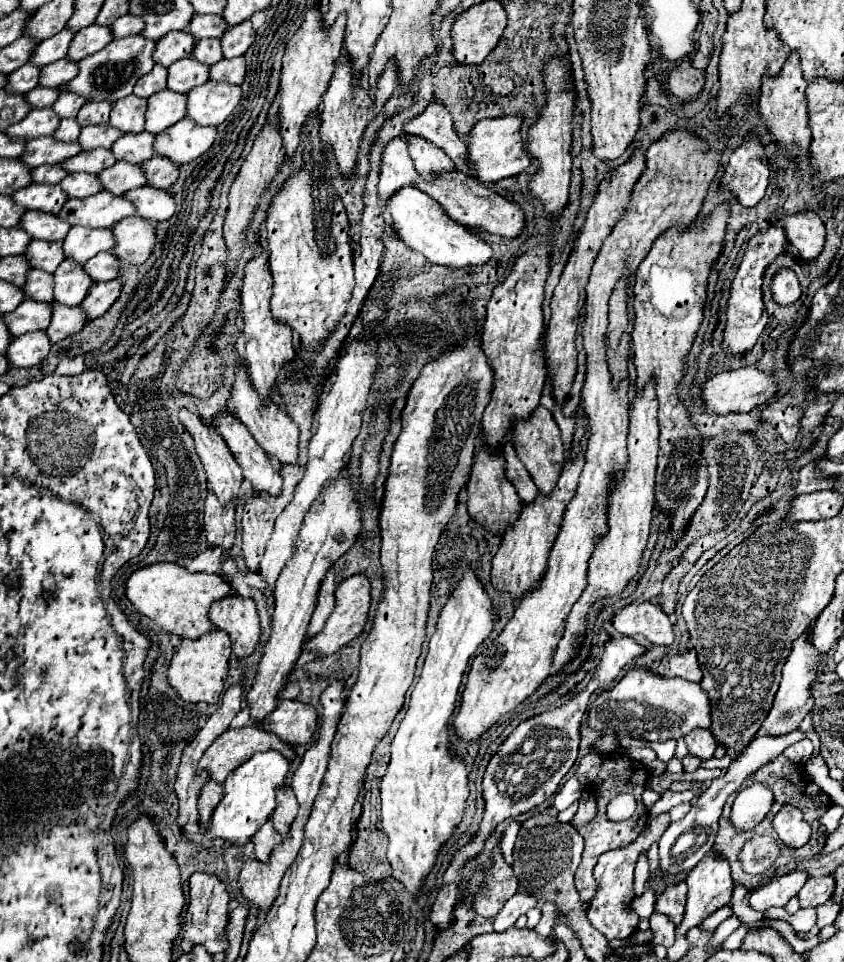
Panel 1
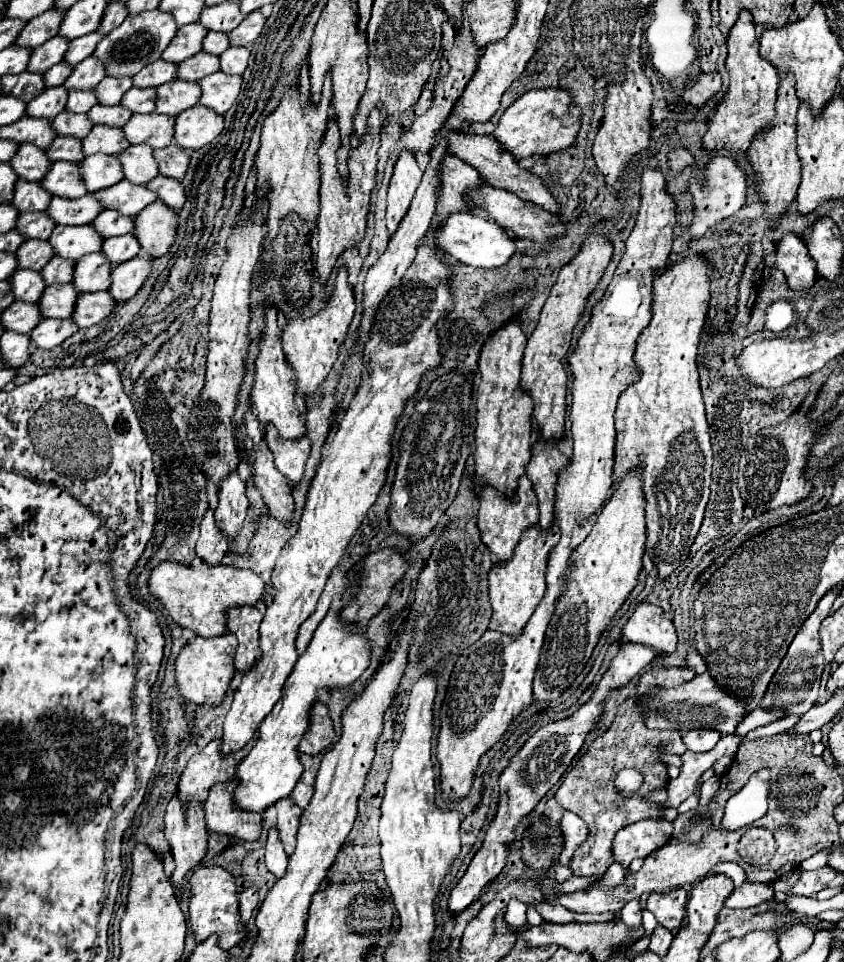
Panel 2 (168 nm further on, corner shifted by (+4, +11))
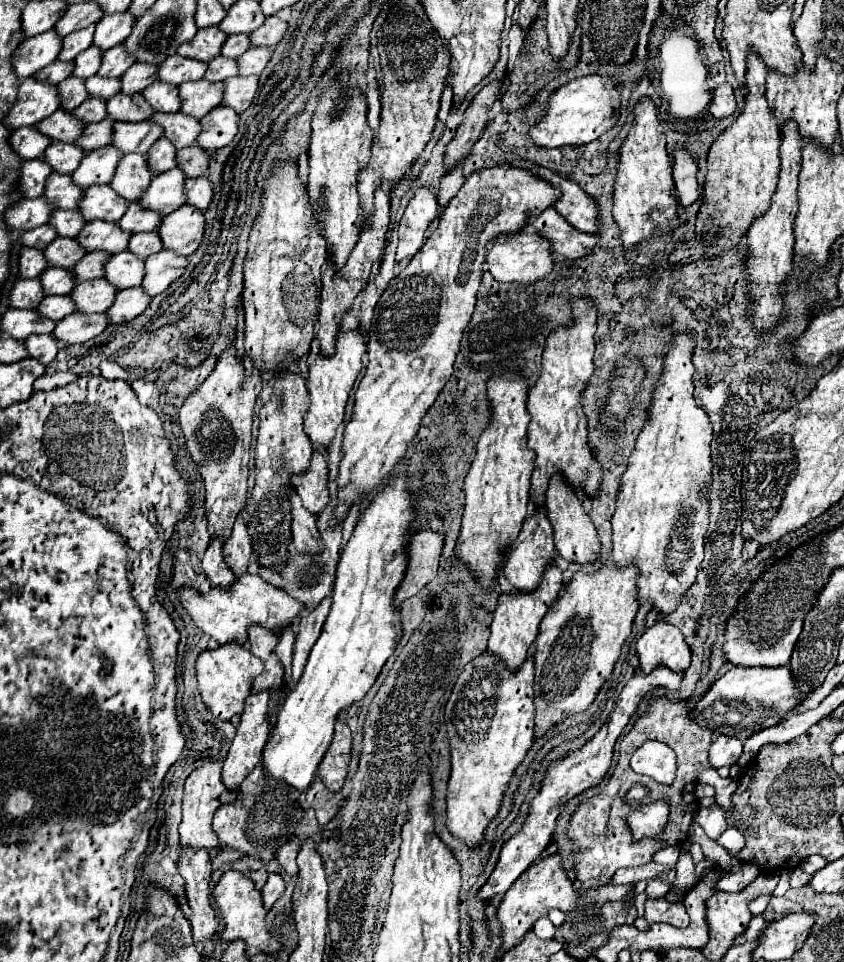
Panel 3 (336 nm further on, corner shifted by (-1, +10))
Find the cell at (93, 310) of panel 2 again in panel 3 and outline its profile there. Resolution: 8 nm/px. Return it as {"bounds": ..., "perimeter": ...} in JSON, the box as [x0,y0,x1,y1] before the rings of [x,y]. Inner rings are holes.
{"bounds":[106,286,152,324],"perimeter":[[[140,286],[126,288],[116,294],[116,302],[114,302],[114,306],[110,306],[110,310],[106,314],[112,324],[130,322],[148,308],[150,300],[152,300],[152,296],[148,296]]]}

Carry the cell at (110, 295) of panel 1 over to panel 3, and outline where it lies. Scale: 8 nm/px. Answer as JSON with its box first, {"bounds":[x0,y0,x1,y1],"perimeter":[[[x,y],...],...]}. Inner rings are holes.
{"bounds":[142,250,188,296],"perimeter":[[[160,250],[146,258],[146,276],[142,288],[150,296],[162,294],[172,282],[176,282],[188,268],[188,258],[174,254],[172,250]]]}

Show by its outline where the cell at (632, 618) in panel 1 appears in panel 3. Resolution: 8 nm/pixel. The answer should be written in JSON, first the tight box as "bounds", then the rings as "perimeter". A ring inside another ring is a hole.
{"bounds":[636,620,690,674],"perimeter":[[[656,620],[654,626],[646,628],[636,640],[636,650],[644,674],[650,674],[658,666],[666,666],[680,674],[690,666],[690,648],[682,632],[664,620]]]}

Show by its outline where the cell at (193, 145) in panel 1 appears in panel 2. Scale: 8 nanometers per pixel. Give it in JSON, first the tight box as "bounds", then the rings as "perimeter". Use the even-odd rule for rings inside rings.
{"bounds":[173,105,223,151],"perimeter":[[[195,105],[175,117],[173,143],[183,149],[195,151],[209,145],[221,131],[223,115],[203,105]]]}

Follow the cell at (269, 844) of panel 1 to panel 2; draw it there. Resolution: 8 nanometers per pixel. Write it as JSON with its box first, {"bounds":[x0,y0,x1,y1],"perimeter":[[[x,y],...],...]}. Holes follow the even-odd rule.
{"bounds":[265,827,287,877],"perimeter":[[[275,827],[269,829],[267,833],[267,843],[265,843],[265,863],[267,863],[267,869],[275,875],[275,877],[281,877],[287,869],[287,853],[283,851],[283,845],[279,841],[279,833]]]}

